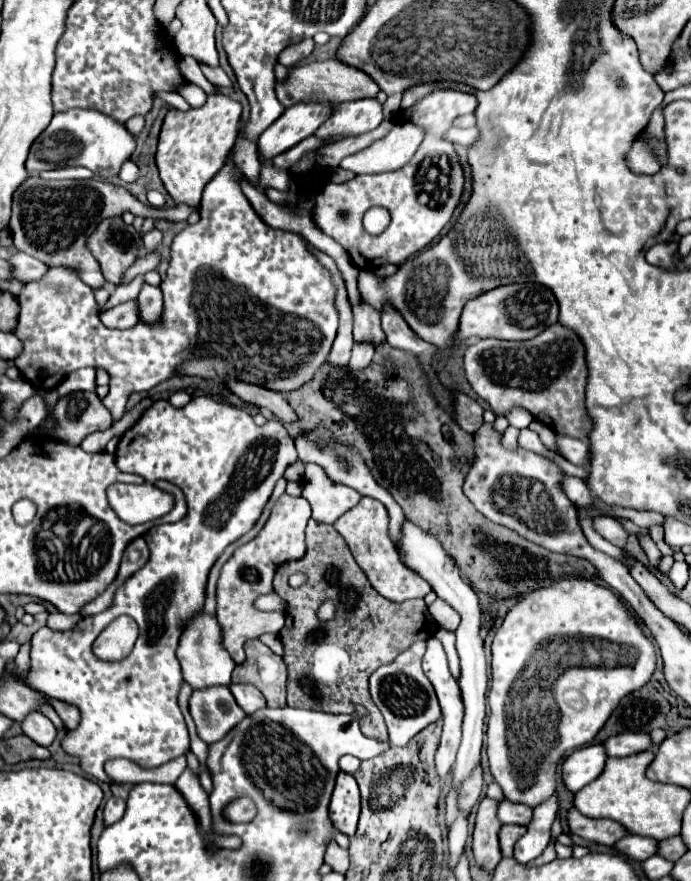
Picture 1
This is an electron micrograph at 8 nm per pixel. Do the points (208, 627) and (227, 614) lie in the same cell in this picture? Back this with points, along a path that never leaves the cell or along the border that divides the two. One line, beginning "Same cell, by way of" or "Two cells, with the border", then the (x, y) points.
Two cells, with the border (215, 616), (221, 628), (221, 647), (224, 647), (224, 650), (232, 657), (232, 660), (234, 660), (234, 662), (237, 665)

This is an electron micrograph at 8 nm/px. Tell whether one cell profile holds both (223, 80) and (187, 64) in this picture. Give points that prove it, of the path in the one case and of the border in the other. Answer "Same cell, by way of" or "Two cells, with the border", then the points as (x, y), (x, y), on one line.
Two cells, with the border (200, 64), (200, 68), (205, 78), (207, 78), (207, 80), (209, 80), (209, 82), (213, 84), (214, 89)

